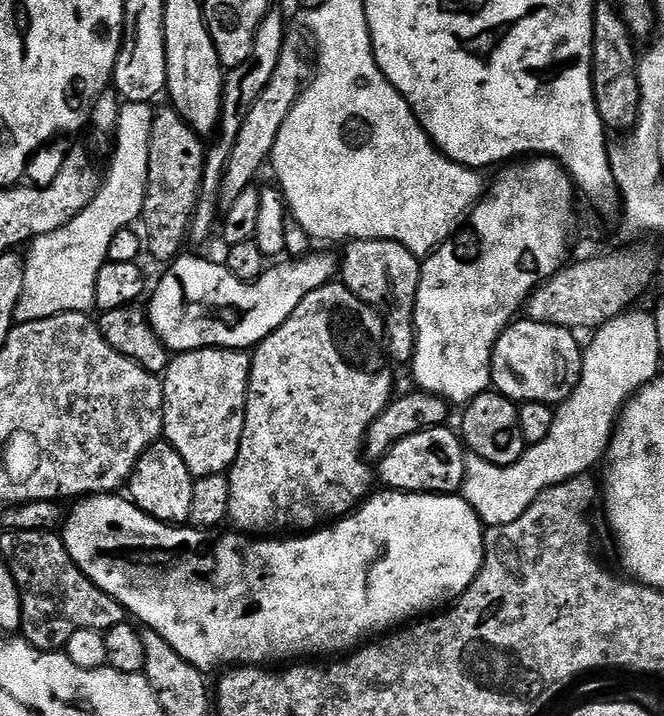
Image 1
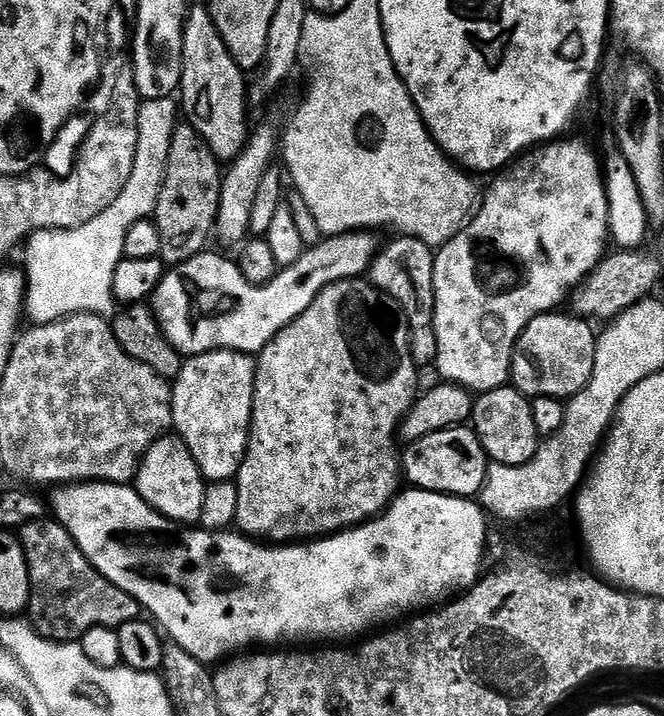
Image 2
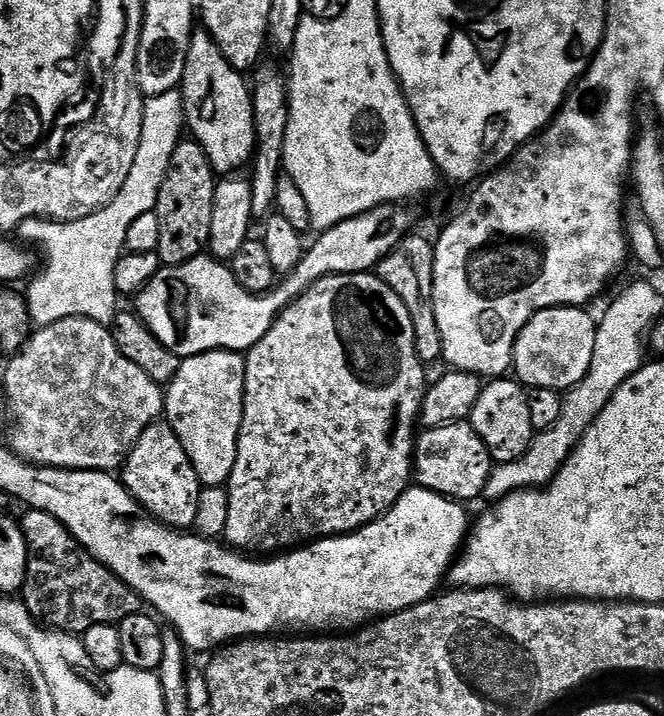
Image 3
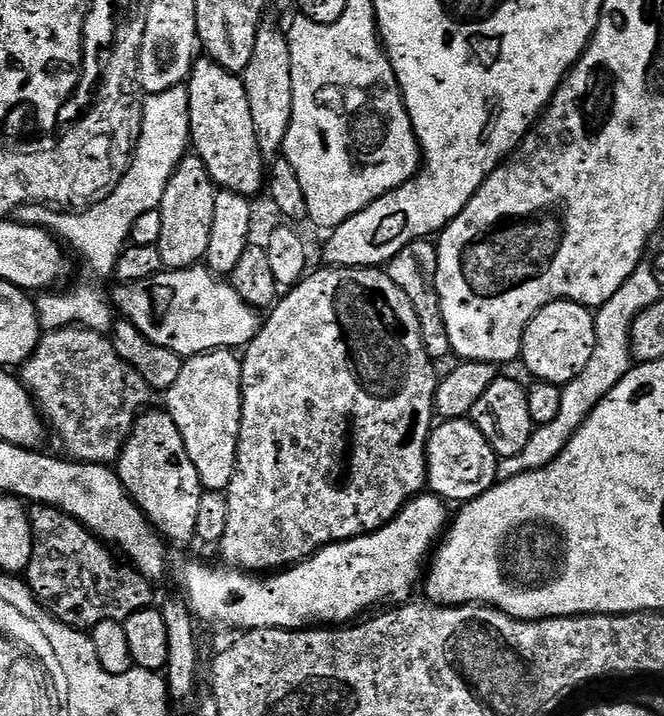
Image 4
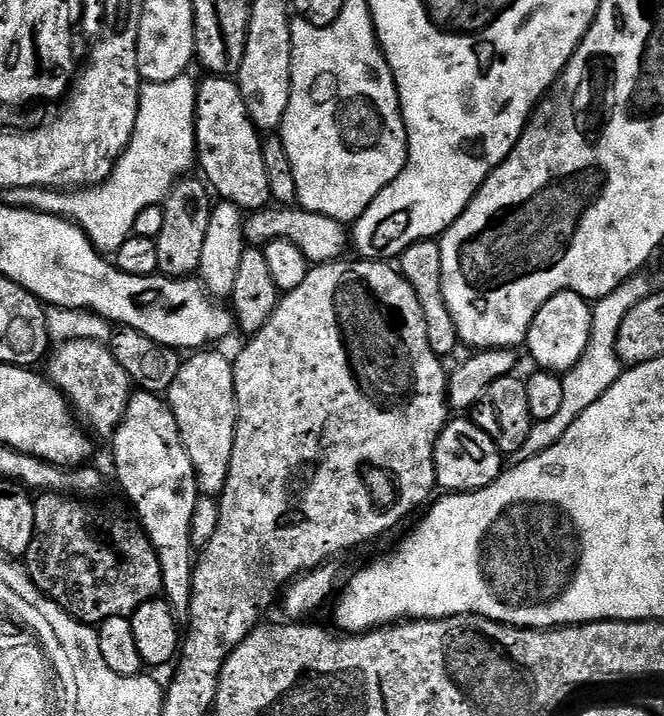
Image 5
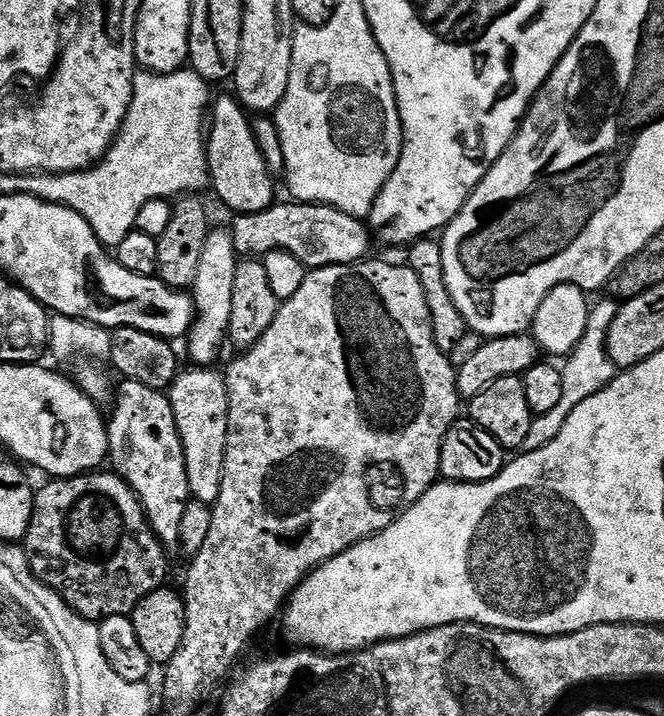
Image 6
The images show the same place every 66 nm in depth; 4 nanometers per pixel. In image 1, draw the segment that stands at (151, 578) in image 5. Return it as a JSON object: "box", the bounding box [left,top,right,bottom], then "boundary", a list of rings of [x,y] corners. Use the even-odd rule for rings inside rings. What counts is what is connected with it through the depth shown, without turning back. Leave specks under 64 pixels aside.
{"box":[10,531,125,652],"boundary":[[[55,531],[16,532],[14,538],[16,545],[12,548],[10,563],[22,589],[22,632],[33,647],[51,652],[67,645],[68,639],[78,634],[78,630],[107,630],[125,623],[122,605],[94,586],[92,579],[73,562],[63,539]]]}

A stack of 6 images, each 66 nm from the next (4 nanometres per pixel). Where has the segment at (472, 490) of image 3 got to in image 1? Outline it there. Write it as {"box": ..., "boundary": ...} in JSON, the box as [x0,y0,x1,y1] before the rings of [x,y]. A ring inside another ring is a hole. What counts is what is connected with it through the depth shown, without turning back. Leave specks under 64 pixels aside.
{"box":[378,426,469,494],"boundary":[[[441,426],[439,428],[428,428],[425,432],[410,434],[402,438],[397,444],[392,445],[392,449],[385,456],[378,460],[378,480],[385,489],[394,492],[422,492],[425,494],[456,494],[464,487],[465,476],[468,472],[469,457],[464,456],[466,445],[455,431],[451,432],[451,427]]]}

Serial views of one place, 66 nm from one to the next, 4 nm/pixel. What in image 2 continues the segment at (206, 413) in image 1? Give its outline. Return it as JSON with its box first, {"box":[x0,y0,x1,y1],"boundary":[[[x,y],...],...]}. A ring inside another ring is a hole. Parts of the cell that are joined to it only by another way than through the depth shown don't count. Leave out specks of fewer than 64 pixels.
{"box":[171,352,256,482],"boundary":[[[204,352],[187,357],[180,365],[180,372],[171,381],[172,428],[194,462],[200,467],[200,475],[208,482],[228,482],[240,470],[244,452],[248,449],[248,430],[252,426],[252,395],[256,385],[256,360],[245,352]]]}

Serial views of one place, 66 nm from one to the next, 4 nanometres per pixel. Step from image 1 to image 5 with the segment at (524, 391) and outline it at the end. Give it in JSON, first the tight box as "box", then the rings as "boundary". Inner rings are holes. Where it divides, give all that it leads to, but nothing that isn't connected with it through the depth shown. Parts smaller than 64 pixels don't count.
{"box":[526,292,592,374],"boundary":[[[559,292],[550,298],[538,310],[538,314],[532,319],[532,325],[528,327],[528,339],[526,349],[530,355],[536,359],[535,367],[545,372],[565,374],[571,371],[582,356],[586,348],[586,342],[589,341],[590,326],[592,325],[592,309],[589,301],[582,299],[578,294],[573,292]]]}

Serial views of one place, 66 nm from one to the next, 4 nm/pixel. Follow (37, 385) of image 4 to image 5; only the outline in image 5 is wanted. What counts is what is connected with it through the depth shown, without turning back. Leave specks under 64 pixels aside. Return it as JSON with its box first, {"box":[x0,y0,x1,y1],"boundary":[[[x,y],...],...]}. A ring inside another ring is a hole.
{"box":[46,340,134,438],"boundary":[[[65,340],[57,343],[47,357],[46,375],[55,384],[57,390],[68,399],[76,414],[77,420],[93,437],[111,438],[118,430],[122,418],[126,414],[126,406],[132,398],[134,385],[132,379],[118,366],[118,358],[114,358],[111,347],[99,340]]]}

